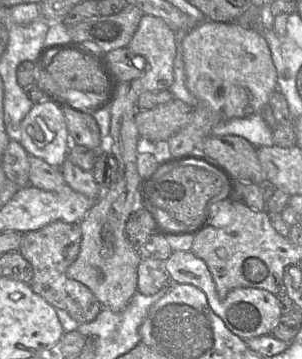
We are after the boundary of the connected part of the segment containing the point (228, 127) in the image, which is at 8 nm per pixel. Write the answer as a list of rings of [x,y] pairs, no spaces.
[[[260,113],[243,118],[233,118],[215,126],[211,135],[237,135],[249,141],[254,147],[273,146],[273,131],[266,124]]]

